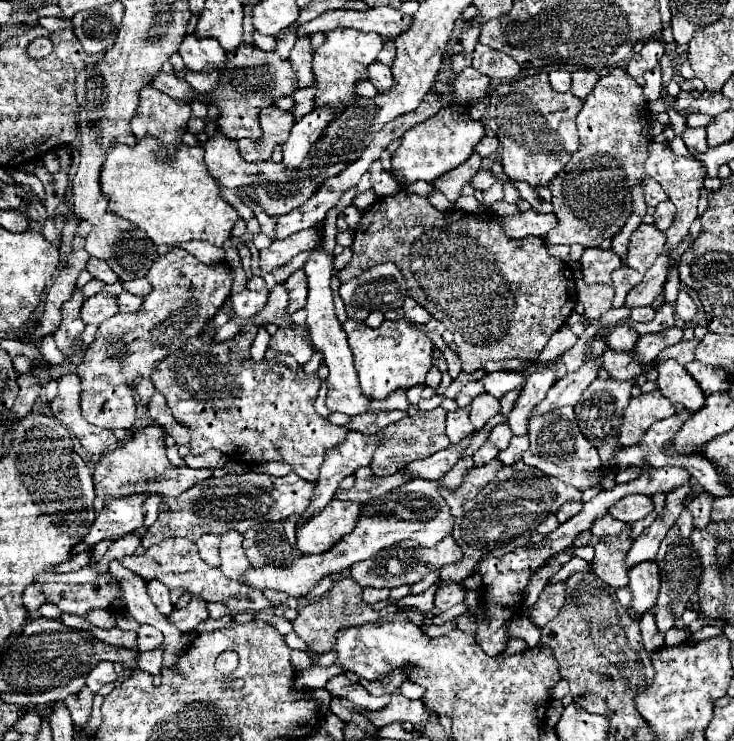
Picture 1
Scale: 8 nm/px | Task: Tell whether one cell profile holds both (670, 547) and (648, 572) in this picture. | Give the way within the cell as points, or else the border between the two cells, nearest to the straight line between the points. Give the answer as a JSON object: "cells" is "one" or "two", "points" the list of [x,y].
{"cells":"two","points":[[652,610],[654,608],[654,605],[656,604],[659,595],[661,579],[661,575],[659,574],[658,564],[656,563],[656,560]]}

